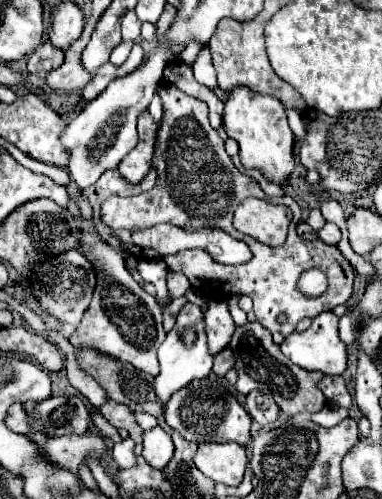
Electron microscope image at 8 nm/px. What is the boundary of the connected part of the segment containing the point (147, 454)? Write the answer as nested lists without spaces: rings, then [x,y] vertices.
[[[160,426],[144,432],[144,452],[142,456],[152,468],[164,468],[174,456],[174,444],[170,434],[166,434]]]

